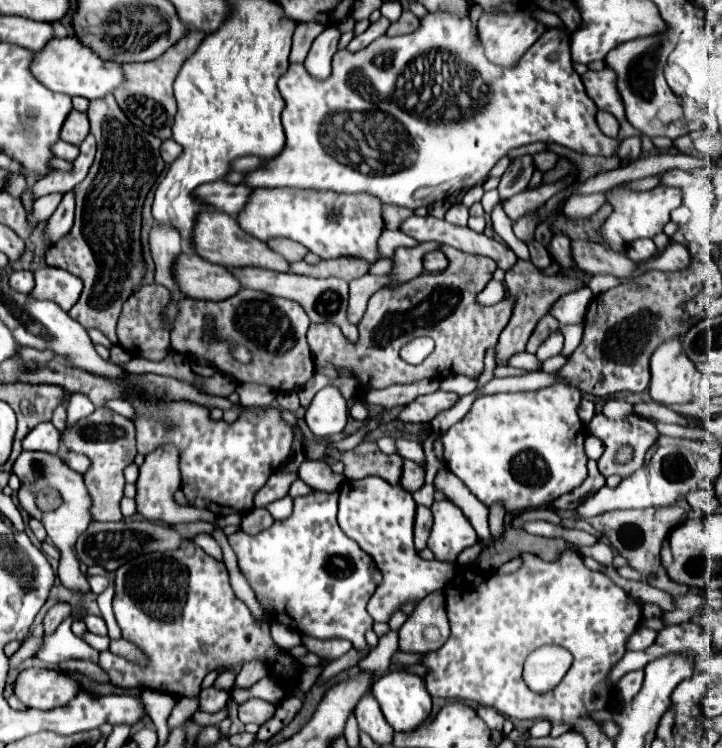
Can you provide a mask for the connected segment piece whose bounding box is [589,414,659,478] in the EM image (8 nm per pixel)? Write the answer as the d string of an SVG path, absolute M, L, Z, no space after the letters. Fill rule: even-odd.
M595 414L593 420L589 422L589 432L591 432L593 436L597 436L597 438L605 444L605 452L603 452L603 456L601 456L599 462L597 462L597 464L599 464L599 472L601 472L603 476L619 474L621 478L633 474L633 472L643 464L645 452L647 452L649 446L653 446L655 440L659 438L659 432L655 430L655 426L653 426L649 420L645 420L645 418L637 416L637 414L631 414L631 416L627 416L627 418L621 420L621 422L613 422L613 420L607 420L603 414ZM625 444L633 448L633 458L631 458L629 462L621 464L621 462L615 460L615 454L617 454L617 450L619 450L621 446L625 446Z

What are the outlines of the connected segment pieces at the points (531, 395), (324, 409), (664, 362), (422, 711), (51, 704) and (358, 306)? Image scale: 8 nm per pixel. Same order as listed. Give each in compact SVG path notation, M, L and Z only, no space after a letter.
M553 384L533 392L499 392L473 402L463 420L441 434L445 466L477 496L487 508L501 504L507 514L549 506L559 496L575 490L587 478L587 456L583 450L585 426L577 416L581 392L567 384Z
M327 386L315 394L311 406L305 412L305 422L315 436L325 438L343 432L347 424L347 416L349 410L345 398L339 394L337 388Z
M673 336L653 352L649 394L655 402L665 406L689 402L699 390L699 380L701 372L697 372L693 360L685 356L681 336Z
M391 670L391 672L387 672L385 676L381 676L373 684L371 694L379 702L385 720L393 726L395 732L409 732L411 728L417 728L431 712L431 696L429 696L429 692L425 688L423 678L419 678L417 674L411 674L407 670Z
M49 668L23 670L15 684L15 696L29 708L51 710L69 704L83 686L79 680Z
M365 274L365 276L349 282L349 320L353 324L357 324L361 320L361 316L365 314L367 300L371 298L371 294L377 292L379 288L387 286L389 282L391 282L391 274L383 274L383 276Z

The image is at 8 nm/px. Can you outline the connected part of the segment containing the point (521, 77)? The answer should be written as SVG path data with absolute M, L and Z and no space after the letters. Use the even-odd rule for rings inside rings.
M429 12L429 14L427 14L427 16L425 16L425 18L421 18L421 22L419 22L419 28L417 28L417 30L415 30L415 32L411 32L411 34L403 34L403 36L393 36L393 38L387 38L387 36L381 36L381 38L377 38L377 40L375 40L375 42L371 42L371 44L369 44L369 46L367 46L367 48L363 48L363 50L359 50L359 52L347 52L347 50L339 50L339 52L335 52L335 56L333 56L333 72L331 72L331 76L329 76L329 78L327 78L327 80L325 80L325 82L317 82L317 80L313 80L313 78L311 78L311 76L309 76L309 74L307 74L307 70L305 70L305 68L303 68L303 64L289 64L289 70L287 70L287 72L285 72L285 74L283 74L283 76L281 76L281 80L279 80L279 92L281 92L281 96L283 96L283 100L285 100L285 110L283 110L283 128L285 128L285 136L287 136L287 144L285 144L285 150L283 150L283 152L281 152L281 154L279 154L279 156L277 156L277 158L273 158L273 160L269 160L269 162L265 162L265 168L261 168L261 170L255 170L255 172L251 172L251 174L249 174L249 176L247 176L247 182L249 182L249 184L251 184L251 186L253 186L253 188L285 188L285 186L287 186L287 188L305 188L305 190L333 190L333 192L341 192L341 194L357 194L357 192L367 192L367 194L373 194L373 196L377 196L377 198L379 198L379 200L383 200L383 202L387 202L387 204L397 204L397 206L405 206L405 208L409 208L409 210L415 210L415 208L419 208L419 206L429 206L429 204L433 204L433 202L437 202L437 200L445 200L445 198L449 198L449 196L451 196L451 194L453 194L453 192L457 192L457 190L461 190L461 188L471 188L471 186L477 186L477 184L481 184L481 182L485 182L485 180L487 180L487 176L489 176L489 172L491 172L491 168L493 168L493 166L495 166L495 164L497 164L497 160L499 160L499 158L503 158L503 156L505 156L505 154L509 154L509 152L511 152L511 150L513 150L513 148L519 148L519 146L525 146L525 144L533 144L533 142L555 142L555 144L561 144L561 146L567 146L567 148L571 148L571 150L577 150L577 152L581 152L581 154L591 154L591 156L613 156L613 154L615 154L615 150L617 150L617 144L619 144L619 140L615 140L615 138L609 138L609 136L605 136L605 134L603 134L603 132L601 132L601 130L599 130L599 128L597 128L597 122L595 122L595 114L597 114L597 106L595 106L595 104L593 104L593 100L591 100L591 98L589 98L589 96L587 96L587 92L585 92L585 88L583 88L583 82L581 82L581 78L579 78L579 74L577 74L577 72L575 72L575 70L573 70L573 64L571 64L571 54L569 54L569 32L567 32L567 30L563 30L563 28L547 28L547 30L545 30L545 32L543 32L543 36L541 36L541 38L539 38L539 40L537 40L537 42L535 42L535 44L533 44L533 46L531 46L531 48L529 48L529 50L527 50L527 52L525 52L525 54L523 54L523 56L521 56L521 60L519 60L519 62L517 62L517 64L515 64L515 66L509 66L509 68L507 68L507 66L499 66L499 64L493 64L493 62L491 62L491 60L487 60L487 56L485 56L485 48L483 48L483 44L481 44L481 42L475 42L475 34L473 34L473 24L471 24L471 18L469 18L469 16L459 16L459 14L449 14L449 12ZM433 49L435 49L435 50L440 50L440 49L441 49L441 51L443 51L443 52L448 52L448 53L450 53L450 54L452 54L452 55L455 55L455 56L459 56L459 58L460 58L460 61L461 61L461 62L462 62L462 63L464 63L464 64L465 64L465 65L467 65L467 66L471 66L471 69L472 69L472 72L473 72L473 73L475 73L475 76L478 76L478 77L480 77L480 78L475 78L475 80L479 80L479 82L481 82L481 78L483 78L483 80L485 80L485 82L487 82L487 84L489 84L489 102L487 102L487 86L485 86L485 92L483 92L483 94L485 94L485 98L483 98L483 100L485 100L485 104L487 104L487 106L485 106L485 108L483 108L483 106L481 106L481 84L477 84L477 82L475 82L475 90L479 90L479 92L475 92L475 94L469 94L469 92L467 92L467 84L463 84L463 86L459 86L459 90L455 90L455 88L453 88L453 86L451 86L451 84L449 84L449 82L447 82L447 80L435 80L435 76L429 76L429 68L427 68L427 53L428 53L428 52L430 52L430 51L431 51L431 50L433 50ZM403 76L405 76L405 78L411 78L411 90L417 90L417 92L421 92L421 94L405 94L405 92L407 92L407 88L403 88L403 86L401 86L401 84L399 84L399 82L401 82L401 80L403 80Z

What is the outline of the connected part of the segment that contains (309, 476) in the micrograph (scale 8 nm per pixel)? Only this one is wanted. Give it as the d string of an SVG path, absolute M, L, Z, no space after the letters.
M305 460L299 466L299 478L307 486L311 486L313 490L327 490L327 492L337 490L337 486L345 480L345 476L343 474L335 474L325 460L317 460L317 462Z

